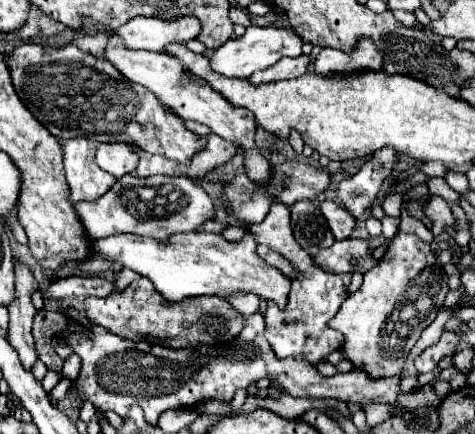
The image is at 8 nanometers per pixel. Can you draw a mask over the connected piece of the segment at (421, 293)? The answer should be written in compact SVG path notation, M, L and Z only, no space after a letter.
M398 231L388 245L386 257L364 273L358 291L348 295L330 327L344 333L344 357L364 367L370 377L392 377L402 371L406 355L420 333L434 321L448 293L448 277L436 253L416 233Z

